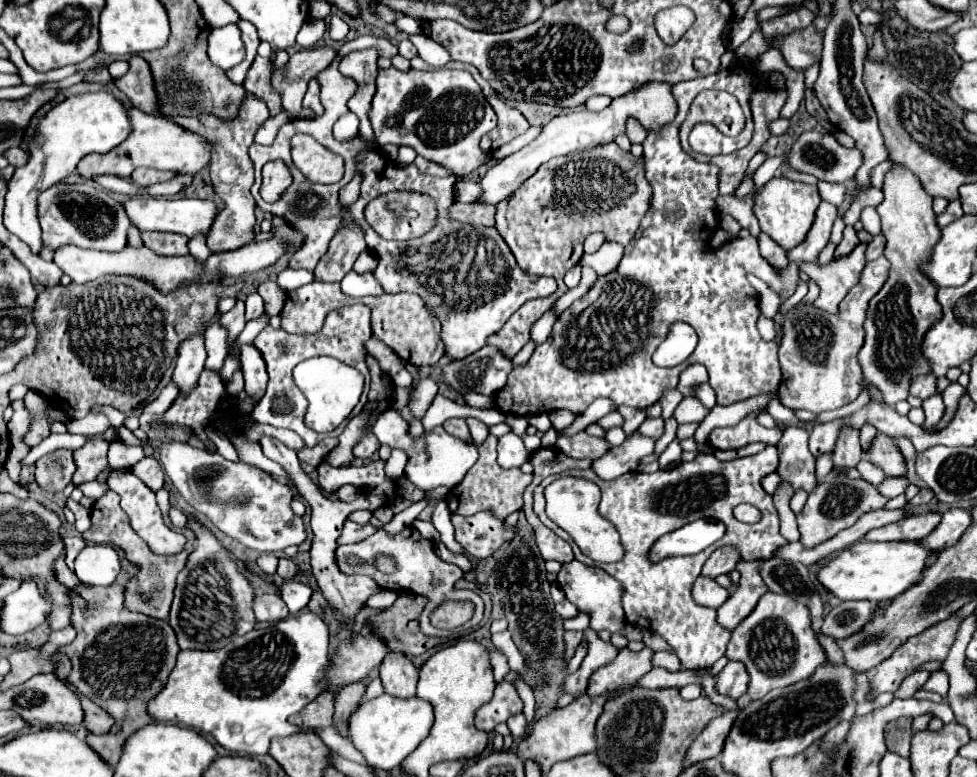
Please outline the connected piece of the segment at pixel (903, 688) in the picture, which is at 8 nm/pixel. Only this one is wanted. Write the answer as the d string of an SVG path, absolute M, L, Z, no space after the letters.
M916 672L916 674L904 678L902 684L900 684L900 688L894 692L894 696L896 698L912 698L914 692L920 690L922 684L928 680L928 676L930 676L930 672Z

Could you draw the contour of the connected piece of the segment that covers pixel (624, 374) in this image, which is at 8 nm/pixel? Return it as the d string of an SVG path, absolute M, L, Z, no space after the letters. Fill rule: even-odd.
M722 70L712 76L702 76L696 80L680 82L672 88L674 98L678 100L678 116L674 118L672 124L668 124L662 132L658 134L648 134L644 140L644 168L646 168L646 180L654 188L652 204L646 216L642 218L640 230L636 232L632 244L624 248L624 258L620 266L610 272L608 276L600 276L596 286L576 300L568 310L564 310L548 340L540 346L536 346L532 358L516 366L510 376L506 386L494 396L494 404L500 412L504 414L516 414L516 416L532 416L540 412L550 412L556 408L570 410L572 414L580 416L596 398L610 398L616 408L620 406L634 406L634 408L648 408L654 404L662 390L666 388L676 388L678 386L678 376L680 372L694 362L700 362L706 366L710 374L710 386L718 394L718 404L728 406L740 400L748 400L758 394L770 394L780 386L780 366L778 366L778 344L762 340L762 336L756 330L756 320L758 320L758 300L756 300L756 290L750 286L746 280L746 274L752 272L758 278L764 278L764 282L780 296L788 298L794 294L796 280L798 280L798 264L790 264L782 274L776 274L774 268L764 260L759 251L758 242L749 235L745 238L734 238L716 250L706 252L708 240L712 232L718 226L718 216L716 216L716 198L718 198L718 166L714 164L700 164L692 156L688 156L682 146L680 146L680 126L696 98L702 90L724 90L728 94L734 94L740 104L744 104L746 110L746 126L736 138L722 136L712 124L696 124L694 130L690 132L690 146L696 152L704 152L708 156L714 154L730 154L734 150L744 148L754 132L754 122L752 122L752 112L750 112L750 78L746 74ZM674 320L682 320L692 324L692 328L698 334L698 346L688 356L684 364L678 364L674 368L658 368L654 366L652 354L656 346L664 340L668 326Z

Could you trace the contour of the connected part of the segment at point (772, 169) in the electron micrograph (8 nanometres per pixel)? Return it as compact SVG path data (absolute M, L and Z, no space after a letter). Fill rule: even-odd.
M784 156L766 158L766 160L764 160L764 164L754 172L754 186L756 186L756 188L760 188L760 186L764 186L770 178L773 178L775 176L776 168L780 167L784 162L784 159Z

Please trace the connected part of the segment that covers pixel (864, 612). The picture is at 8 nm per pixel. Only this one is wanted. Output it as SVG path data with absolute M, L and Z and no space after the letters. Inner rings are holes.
M868 600L860 602L842 602L840 606L832 608L824 618L820 634L830 636L834 640L844 640L844 636L852 636L872 620L874 604Z

